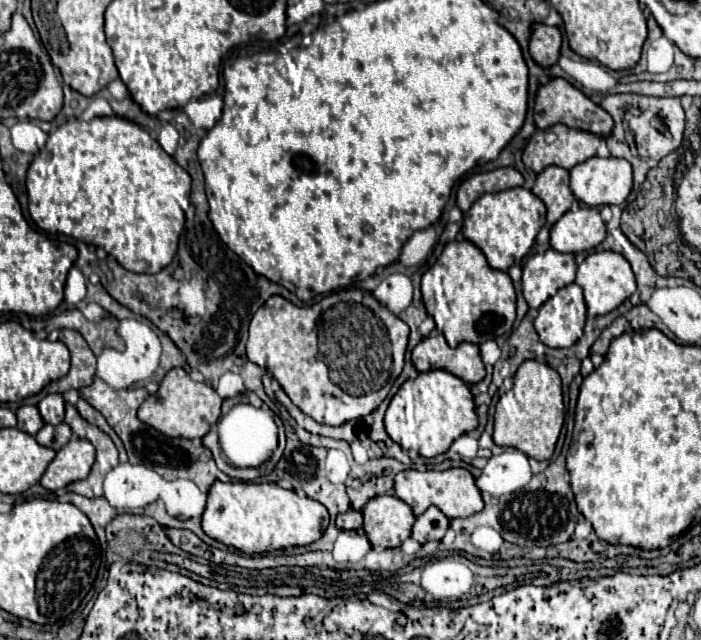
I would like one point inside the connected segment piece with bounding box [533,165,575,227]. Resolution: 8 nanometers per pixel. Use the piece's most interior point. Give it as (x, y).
(552, 186)

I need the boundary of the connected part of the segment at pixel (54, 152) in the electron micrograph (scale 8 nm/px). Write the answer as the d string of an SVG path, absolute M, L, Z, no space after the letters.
M93 117L91 121L75 119L75 121L67 121L67 123L59 125L55 131L49 133L45 147L31 161L31 165L27 169L27 179L25 179L25 183L27 183L27 197L29 197L29 215L31 215L31 219L35 221L35 225L39 229L43 229L47 233L63 233L63 235L75 237L75 239L79 239L83 243L91 243L95 247L103 247L111 257L115 257L119 261L119 265L123 265L127 271L133 271L133 273L159 273L159 269L167 267L173 261L173 255L177 251L179 233L181 233L183 223L185 223L185 211L191 205L191 181L189 173L183 167L179 167L173 161L173 157L167 155L161 149L161 145L147 131L143 131L135 123L129 123L129 121L123 121L123 119L117 119L117 117Z

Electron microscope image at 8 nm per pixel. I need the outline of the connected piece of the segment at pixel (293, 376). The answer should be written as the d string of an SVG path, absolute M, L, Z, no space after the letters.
M341 289L319 303L297 307L281 295L269 297L253 315L247 339L247 359L266 369L283 387L289 399L311 419L325 425L343 425L375 411L387 397L403 369L409 327L387 307L379 305L369 291Z

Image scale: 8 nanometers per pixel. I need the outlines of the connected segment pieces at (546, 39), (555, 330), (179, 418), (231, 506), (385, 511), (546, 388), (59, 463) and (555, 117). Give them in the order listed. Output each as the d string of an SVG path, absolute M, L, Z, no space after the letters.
M539 21L531 25L529 53L539 65L549 67L549 65L557 63L559 49L561 49L561 33L557 27L549 27Z
M577 283L565 285L539 307L535 319L539 341L547 347L571 347L583 337L585 315L583 289Z
M175 367L171 369L165 379L159 385L159 391L149 395L141 407L139 407L139 419L153 429L159 429L167 437L183 437L183 439L195 439L209 433L209 429L219 421L221 417L221 397L217 391L207 383L191 381L189 375Z
M215 481L207 495L207 505L203 511L203 531L235 547L247 555L261 555L279 551L295 545L309 545L317 541L327 529L329 513L327 509L309 497L301 497L295 491L283 489L275 483L243 483L243 481Z
M377 495L363 507L363 531L373 547L399 547L409 535L415 515L395 495Z
M525 361L513 377L513 389L497 401L493 441L501 447L515 447L537 461L549 461L555 451L563 421L565 405L557 371L537 361Z
M71 439L61 447L41 477L41 485L57 491L73 481L85 479L95 461L95 447L87 439Z
M553 77L553 79L549 79L547 85L541 85L537 89L535 105L533 105L533 119L535 119L537 129L541 129L541 131L551 127L553 123L563 123L567 127L583 129L583 131L589 131L589 133L603 137L613 129L611 115L605 109L601 109L599 105L595 105L587 95L583 95L577 87L573 87L563 77Z

